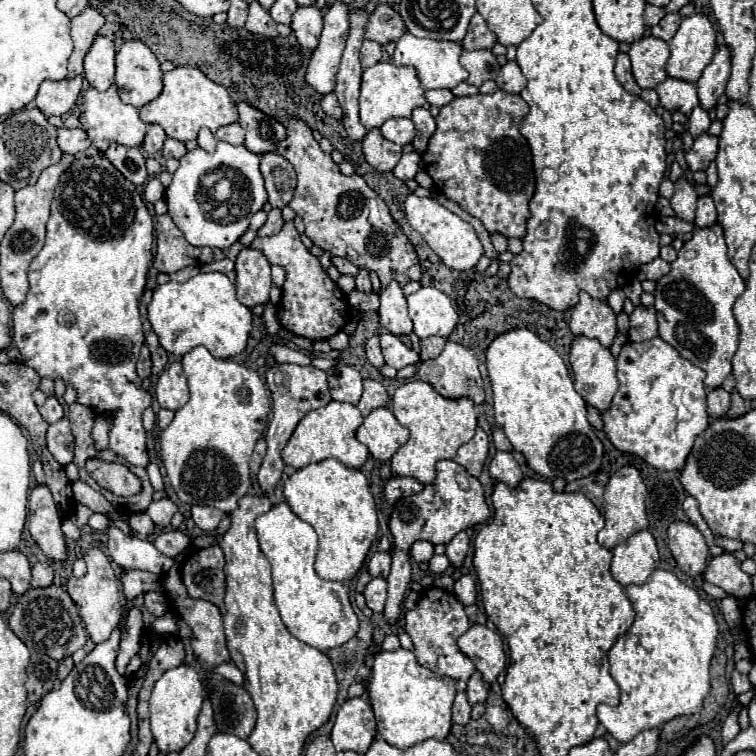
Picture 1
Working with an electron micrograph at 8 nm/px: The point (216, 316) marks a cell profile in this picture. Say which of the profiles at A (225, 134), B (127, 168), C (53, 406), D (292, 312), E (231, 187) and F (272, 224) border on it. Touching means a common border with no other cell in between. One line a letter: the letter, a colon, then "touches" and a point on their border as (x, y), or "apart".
A: apart
B: apart
C: apart
D: apart
E: apart
F: apart

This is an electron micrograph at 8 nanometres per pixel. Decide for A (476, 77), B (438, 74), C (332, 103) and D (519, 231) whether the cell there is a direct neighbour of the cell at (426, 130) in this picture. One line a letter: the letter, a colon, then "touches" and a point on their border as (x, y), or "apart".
A: apart
B: apart
C: apart
D: touches (430, 136)

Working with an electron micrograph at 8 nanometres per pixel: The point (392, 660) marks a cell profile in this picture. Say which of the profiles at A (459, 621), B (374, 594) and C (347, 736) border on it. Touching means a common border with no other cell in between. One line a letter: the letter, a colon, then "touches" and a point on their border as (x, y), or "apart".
A: touches (429, 668)
B: apart
C: touches (373, 714)

